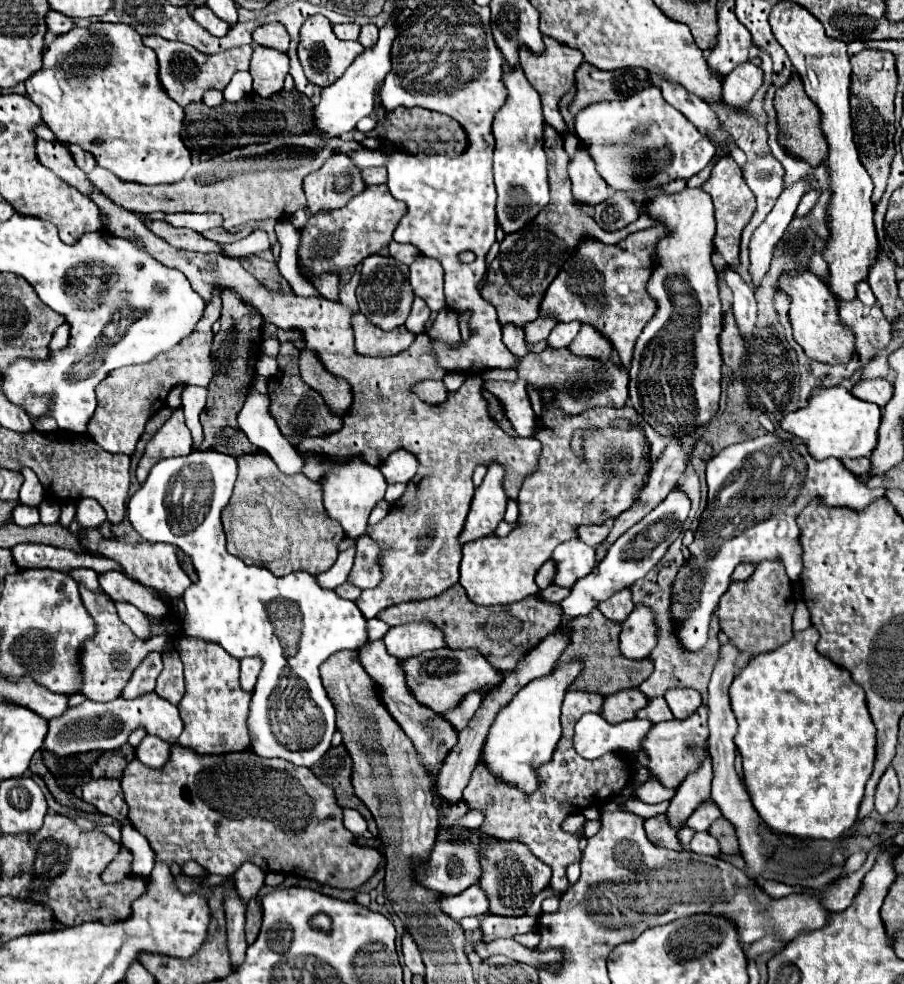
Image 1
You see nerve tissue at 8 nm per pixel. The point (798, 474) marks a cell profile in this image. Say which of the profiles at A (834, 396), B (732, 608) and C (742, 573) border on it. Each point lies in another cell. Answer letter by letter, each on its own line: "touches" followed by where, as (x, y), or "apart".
A: touches (819, 459)
B: touches (782, 568)
C: touches (740, 563)

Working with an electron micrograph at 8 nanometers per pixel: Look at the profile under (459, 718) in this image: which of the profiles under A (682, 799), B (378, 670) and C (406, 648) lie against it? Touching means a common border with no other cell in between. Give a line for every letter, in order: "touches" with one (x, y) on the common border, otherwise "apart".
A: apart
B: touches (449, 722)
C: apart

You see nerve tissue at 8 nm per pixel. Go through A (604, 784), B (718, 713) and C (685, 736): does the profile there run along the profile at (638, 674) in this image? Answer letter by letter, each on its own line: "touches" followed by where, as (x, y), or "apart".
A: touches (588, 691)
B: apart
C: apart

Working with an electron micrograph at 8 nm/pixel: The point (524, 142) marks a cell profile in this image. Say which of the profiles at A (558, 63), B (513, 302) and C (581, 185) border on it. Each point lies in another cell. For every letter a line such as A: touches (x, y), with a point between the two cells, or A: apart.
A: touches (535, 89)
B: touches (547, 183)
C: apart

